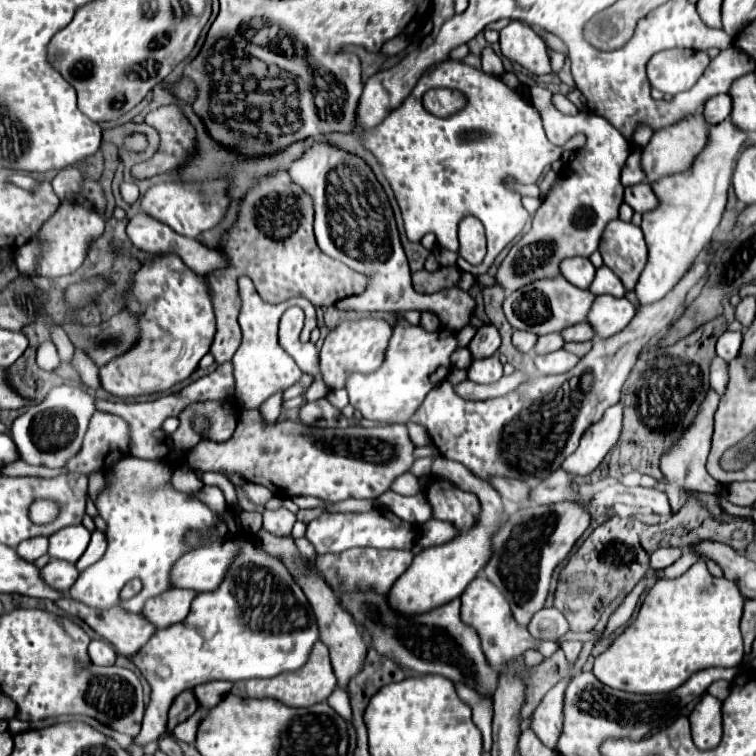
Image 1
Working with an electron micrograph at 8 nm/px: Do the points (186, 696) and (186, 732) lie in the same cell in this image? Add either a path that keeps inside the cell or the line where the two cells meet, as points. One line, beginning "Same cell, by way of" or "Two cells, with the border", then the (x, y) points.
Two cells, with the border (172, 735), (177, 725), (183, 724), (189, 717), (192, 717), (200, 710)

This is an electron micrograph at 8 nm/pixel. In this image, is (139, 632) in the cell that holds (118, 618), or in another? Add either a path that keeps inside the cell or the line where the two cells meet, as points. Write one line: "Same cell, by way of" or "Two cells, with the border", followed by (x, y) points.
Same cell, by way of (127, 627)

